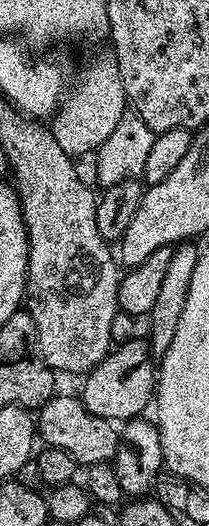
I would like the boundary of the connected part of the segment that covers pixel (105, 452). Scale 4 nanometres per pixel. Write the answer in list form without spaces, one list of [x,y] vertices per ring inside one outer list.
[[[55,395],[48,403],[44,403],[36,413],[36,433],[41,440],[42,437],[46,440],[45,444],[49,448],[68,451],[68,455],[72,455],[72,459],[82,467],[95,465],[101,461],[113,462],[114,456],[118,454],[120,444],[119,426],[108,419],[100,419],[100,415],[92,415],[92,411],[88,411],[88,407],[84,407],[84,403],[77,396],[61,397],[61,395]]]

